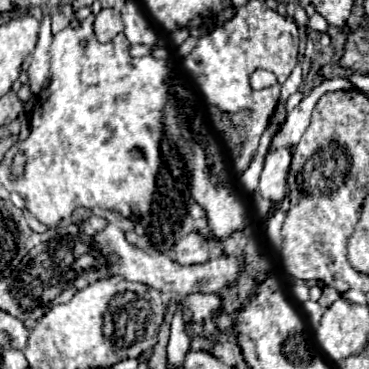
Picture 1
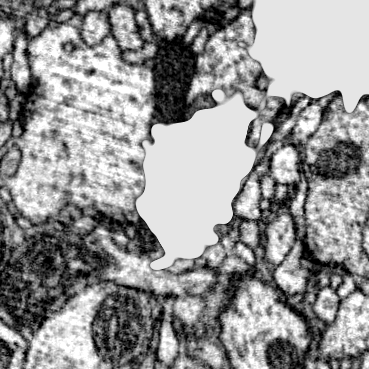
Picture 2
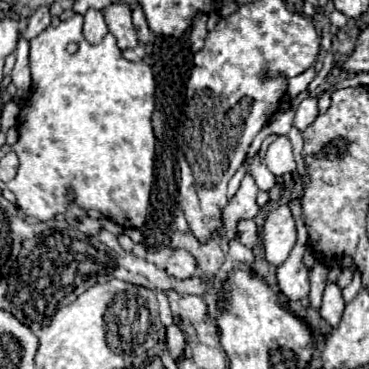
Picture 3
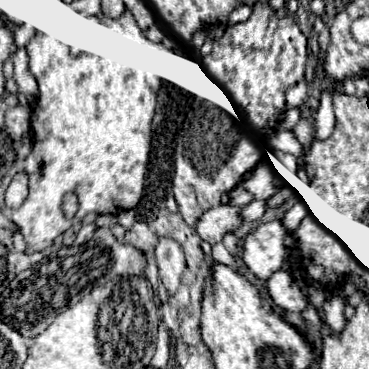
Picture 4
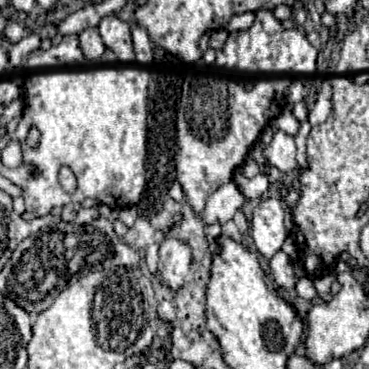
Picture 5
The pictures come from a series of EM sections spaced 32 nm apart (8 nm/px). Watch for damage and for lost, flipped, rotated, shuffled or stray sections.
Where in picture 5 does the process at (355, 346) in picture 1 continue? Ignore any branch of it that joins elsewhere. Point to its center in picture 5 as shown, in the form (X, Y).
(336, 328)

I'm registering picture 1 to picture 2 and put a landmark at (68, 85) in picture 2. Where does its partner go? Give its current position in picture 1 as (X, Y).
(78, 82)

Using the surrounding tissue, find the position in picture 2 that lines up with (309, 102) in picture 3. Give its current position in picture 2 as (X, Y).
(310, 109)

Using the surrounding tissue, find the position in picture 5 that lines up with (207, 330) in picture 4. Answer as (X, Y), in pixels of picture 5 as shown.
(215, 315)

